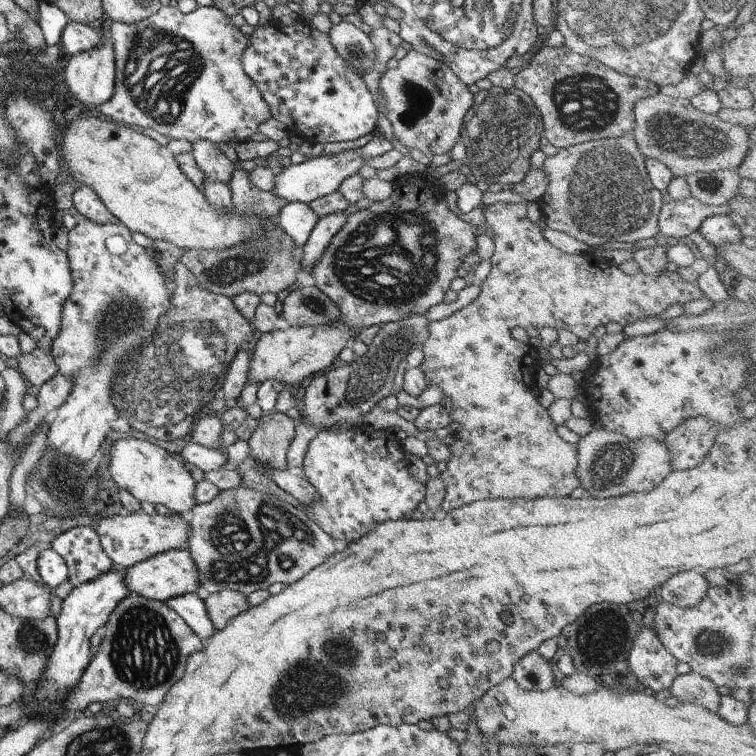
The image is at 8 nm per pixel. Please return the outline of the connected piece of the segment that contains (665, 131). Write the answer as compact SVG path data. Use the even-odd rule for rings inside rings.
M658 92L655 96L638 100L633 109L637 129L636 138L643 158L662 162L672 171L673 177L693 173L736 170L750 147L746 130L741 126L721 121L691 106L690 100L671 97Z

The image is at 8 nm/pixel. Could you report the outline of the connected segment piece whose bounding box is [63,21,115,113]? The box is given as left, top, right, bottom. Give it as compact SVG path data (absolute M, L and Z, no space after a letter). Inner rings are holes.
M100 21L94 23L95 32L101 34L103 42L95 48L87 48L85 52L77 52L77 54L71 54L67 61L67 65L63 69L63 80L67 86L68 94L72 97L74 102L79 102L81 106L89 109L97 109L99 104L107 102L111 98L111 94L114 91L114 78L115 78L115 64L113 46L111 44L111 38L108 36L108 30L106 23Z

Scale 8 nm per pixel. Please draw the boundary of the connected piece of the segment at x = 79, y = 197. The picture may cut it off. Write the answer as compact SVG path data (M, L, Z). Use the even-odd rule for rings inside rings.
M81 186L72 193L72 205L77 210L79 216L95 222L95 224L117 224L117 220L101 204L94 190L88 186Z

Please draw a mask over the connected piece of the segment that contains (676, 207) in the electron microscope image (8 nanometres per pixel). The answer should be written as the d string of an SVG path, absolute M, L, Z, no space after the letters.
M693 197L664 202L657 220L659 233L663 236L683 238L698 230L701 222L710 216L727 215L725 205L707 206Z

